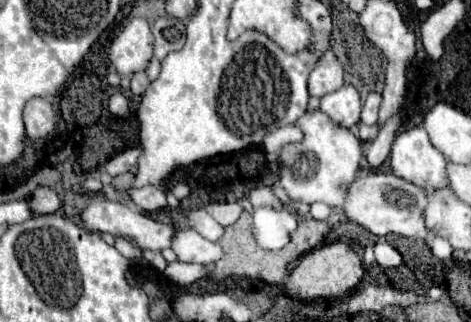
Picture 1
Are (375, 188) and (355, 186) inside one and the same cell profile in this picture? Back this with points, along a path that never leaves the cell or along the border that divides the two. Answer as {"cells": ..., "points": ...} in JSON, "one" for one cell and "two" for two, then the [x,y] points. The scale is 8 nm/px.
{"cells":"one","points":[[365,188]]}

